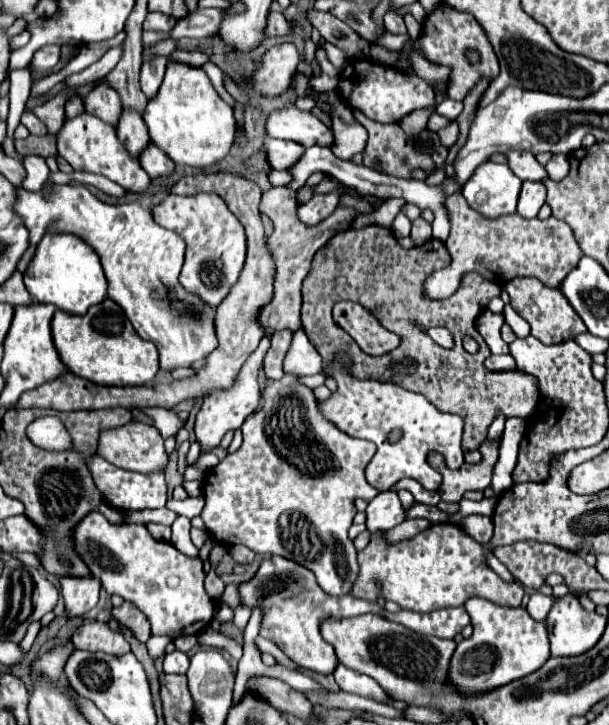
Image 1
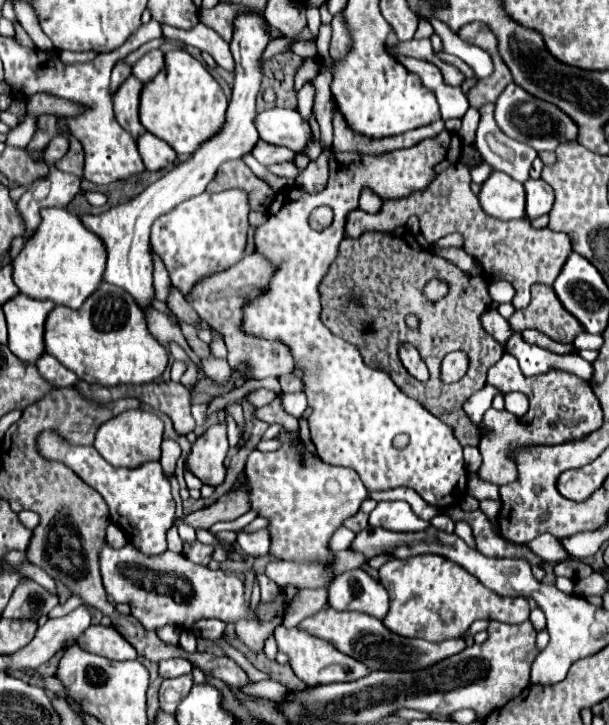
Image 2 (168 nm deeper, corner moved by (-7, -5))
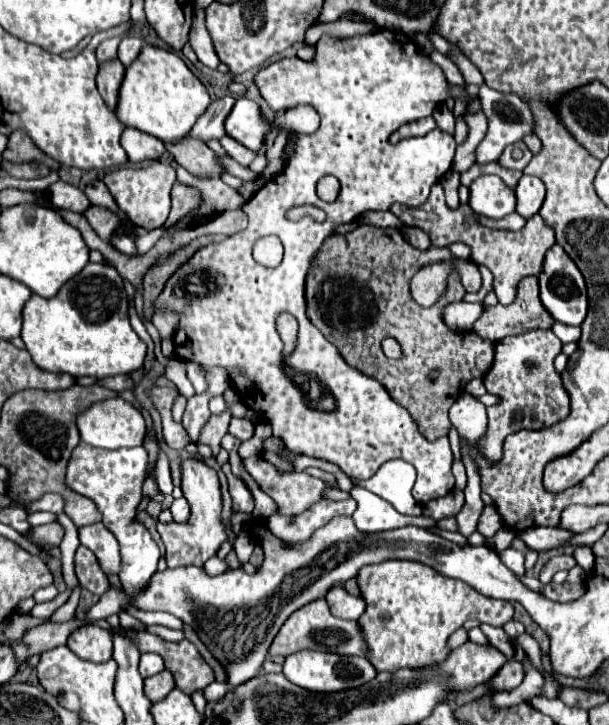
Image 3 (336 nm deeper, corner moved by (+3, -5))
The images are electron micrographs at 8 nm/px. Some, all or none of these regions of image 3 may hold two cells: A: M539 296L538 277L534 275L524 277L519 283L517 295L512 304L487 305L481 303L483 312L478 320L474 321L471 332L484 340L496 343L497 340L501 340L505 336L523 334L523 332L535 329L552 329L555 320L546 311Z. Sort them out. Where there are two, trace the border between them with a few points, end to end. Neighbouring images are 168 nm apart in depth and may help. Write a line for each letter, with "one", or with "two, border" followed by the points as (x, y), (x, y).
A: one

